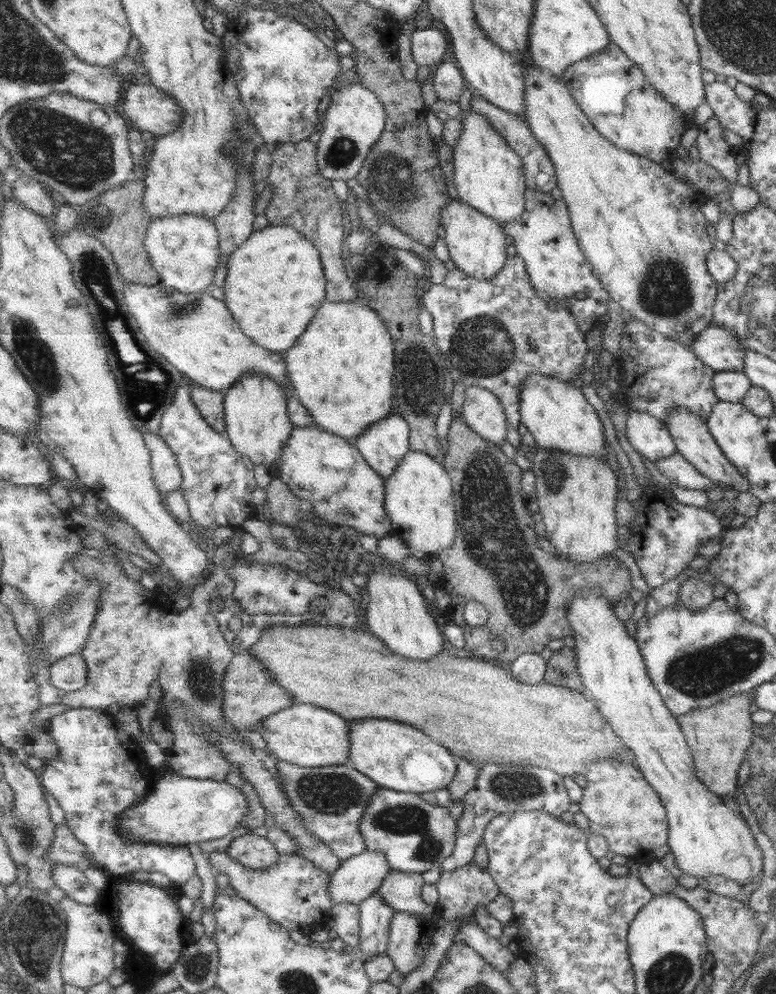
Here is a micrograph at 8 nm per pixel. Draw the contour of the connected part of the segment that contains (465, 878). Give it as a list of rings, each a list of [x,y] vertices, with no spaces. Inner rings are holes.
[[[476,862],[454,872],[444,871],[442,878],[436,885],[440,892],[437,908],[441,912],[441,918],[438,922],[449,922],[457,918],[470,917],[475,914],[480,905],[494,902],[501,893],[501,886],[498,886],[497,879],[494,878],[491,871],[478,866]]]

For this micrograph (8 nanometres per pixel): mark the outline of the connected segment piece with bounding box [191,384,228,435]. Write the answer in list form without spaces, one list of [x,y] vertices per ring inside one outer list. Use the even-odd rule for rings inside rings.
[[[194,385],[191,393],[204,418],[222,434],[228,435],[225,392]]]

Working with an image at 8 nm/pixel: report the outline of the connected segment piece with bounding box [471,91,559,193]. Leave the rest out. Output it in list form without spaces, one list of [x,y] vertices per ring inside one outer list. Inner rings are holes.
[[[475,91],[472,95],[471,106],[474,112],[486,116],[486,118],[490,120],[490,124],[504,136],[506,142],[510,144],[510,147],[514,147],[514,150],[522,155],[524,163],[526,164],[526,177],[530,189],[551,193],[554,188],[559,187],[556,165],[554,165],[552,157],[543,147],[543,143],[534,135],[534,131],[530,129],[526,120],[522,120],[522,118],[518,118],[516,114],[506,112],[506,110],[496,106],[496,104],[490,103],[486,97],[482,97],[482,95]]]

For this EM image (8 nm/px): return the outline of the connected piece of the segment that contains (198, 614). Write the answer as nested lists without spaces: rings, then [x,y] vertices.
[[[77,554],[73,561],[86,577],[98,577],[104,596],[98,622],[82,653],[89,664],[88,684],[82,690],[67,693],[63,704],[72,709],[106,711],[114,704],[123,707],[143,703],[150,698],[154,682],[159,682],[164,692],[161,698],[163,706],[183,702],[208,721],[214,730],[230,730],[232,727],[224,718],[225,678],[237,655],[210,608],[212,599],[235,595],[237,583],[231,578],[229,566],[214,564],[206,583],[195,588],[192,604],[184,612],[176,612],[168,602],[168,595],[146,590],[118,563],[103,563],[98,557],[82,554]]]

